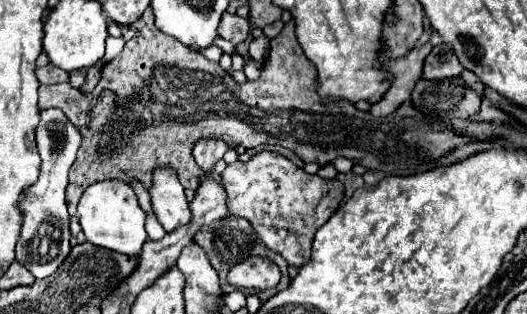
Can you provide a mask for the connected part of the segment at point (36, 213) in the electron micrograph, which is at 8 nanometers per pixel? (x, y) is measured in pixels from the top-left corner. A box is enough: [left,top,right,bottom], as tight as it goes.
[17,109,81,279]

